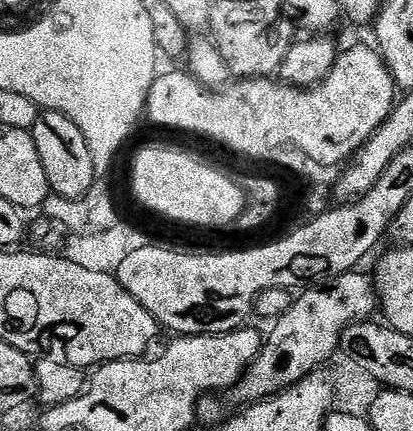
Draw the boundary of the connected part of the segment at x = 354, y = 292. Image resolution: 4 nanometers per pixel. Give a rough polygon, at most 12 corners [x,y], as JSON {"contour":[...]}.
{"contour":[[362,272],[310,286],[231,387],[240,404],[314,374],[379,303]]}

